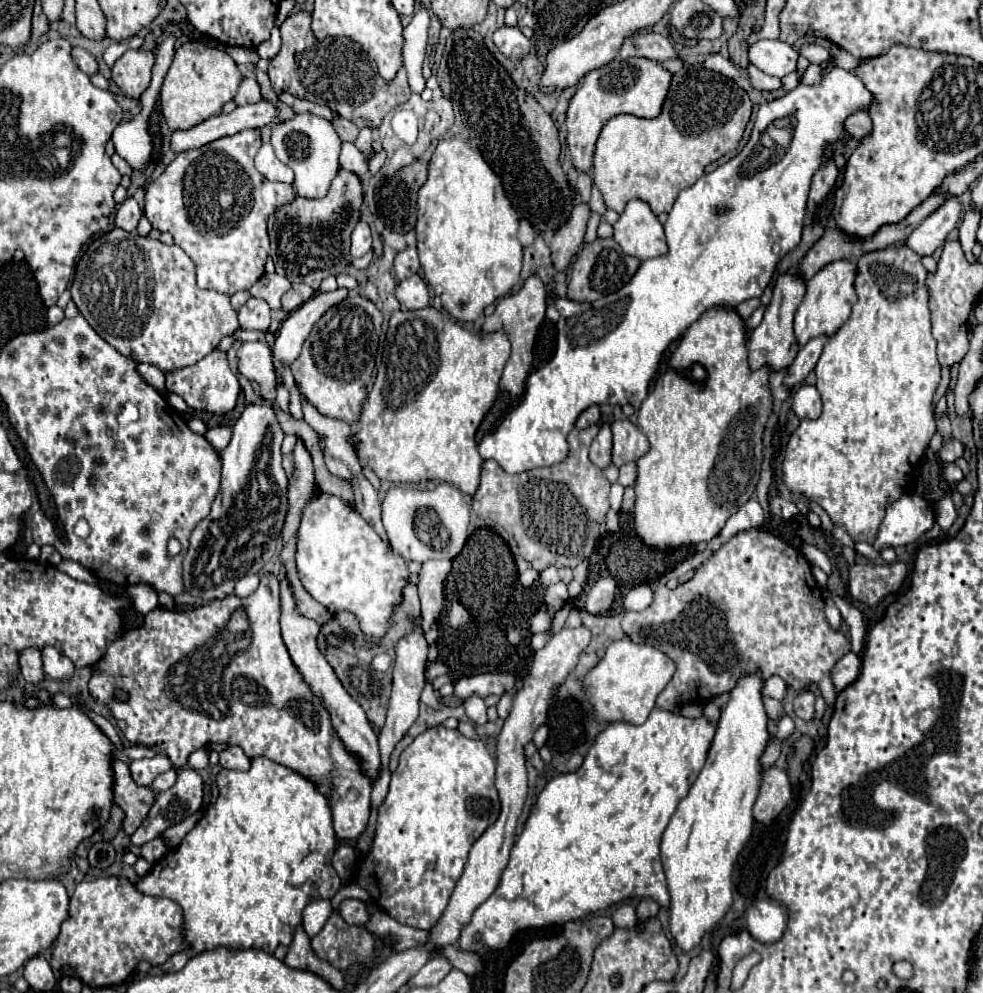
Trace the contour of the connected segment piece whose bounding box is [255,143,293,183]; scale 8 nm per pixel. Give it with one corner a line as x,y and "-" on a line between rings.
263,143
257,157
255,157
255,167
269,179
269,181
283,181
283,183
293,183
293,171
289,171
289,167
285,167
285,163
281,163
275,157
275,151
271,147
271,143

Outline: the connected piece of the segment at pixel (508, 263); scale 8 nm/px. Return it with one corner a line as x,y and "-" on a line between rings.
461,137
439,141
417,205
415,231
425,281
453,319
475,323
485,307
505,297
519,281
523,249
517,241
517,211
505,199
501,179

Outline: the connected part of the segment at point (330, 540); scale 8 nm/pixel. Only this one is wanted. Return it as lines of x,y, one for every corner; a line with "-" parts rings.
319,493
313,501
309,501
301,515
299,535
297,535
297,573
303,583
303,587
317,599
321,605
325,605
329,611
343,611
349,609
355,613
361,621
361,629
367,635
367,639
377,641
385,635
389,627
389,617
393,613
393,605
401,601
401,589
407,585
409,571
405,559
401,555
393,553
393,549
381,541
381,537
353,511
351,505
343,503
339,497
323,495

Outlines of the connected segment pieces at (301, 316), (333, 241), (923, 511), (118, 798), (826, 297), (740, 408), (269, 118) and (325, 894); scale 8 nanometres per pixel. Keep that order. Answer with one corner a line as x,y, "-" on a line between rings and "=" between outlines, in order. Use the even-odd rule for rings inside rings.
337,289
331,293
317,293
313,299
309,299
309,303
303,303
301,307
297,307
297,311
291,311
277,331
275,345
271,349
273,357
285,365
291,365
299,357
301,345
309,337
313,325
321,319
321,315
329,307
337,305
345,297
347,297
345,289
=
339,169
325,197
295,197
291,205
279,207
269,219
271,257
275,261
277,273
285,275
291,283
307,283
309,287
313,287
313,291
319,291
319,285
325,277
343,273
351,263
351,231
357,225
357,219
361,219
361,203
361,181
357,179
357,175
=
903,495
887,507
885,519
879,527
875,549
883,551
887,547
899,547
915,543
925,531
935,523
933,505
919,495
=
113,757
113,779
113,803
125,811
123,831
127,835
133,835
141,821
147,817
155,801
155,793
151,787
137,785
131,777
129,765
117,757
=
833,261
825,265
813,279
809,279
805,299
801,307
795,313
795,337
799,345
805,345
809,339
819,335
833,335
845,319
851,315
851,307
857,301
855,293
855,277
857,277
857,265
851,261
=
717,307
705,311
685,333
671,357
669,371
659,375
653,391
641,403
637,413
637,427
649,439
649,451
637,459
635,479
635,505
633,525
645,545
655,549
683,547
701,541
711,541
725,525
725,519
745,505
759,483
763,461
763,431
771,413
767,367
751,371
747,365
745,323
731,307
-
691,365
703,365
707,369
705,387
695,385
687,375
679,373
=
259,101
253,105
243,105
231,113
219,113
215,117
209,117
207,121
195,125
191,129
173,131
171,149
175,153
183,153
189,149
203,147
225,135
235,135
243,129
265,127
269,123
273,123
273,103
=
257,757
251,761
247,773
221,769
217,787
219,797
205,817
183,837
179,847
173,847
135,883
137,891
143,895
169,897
183,909
181,933
189,947
177,951
161,965
165,973
181,971
193,955
217,947
263,949
273,953
277,945
291,943
293,931
301,923
301,913
309,901
315,897
331,899
341,887
341,879
331,863
337,843
331,825
329,799
325,799
309,779
271,759

